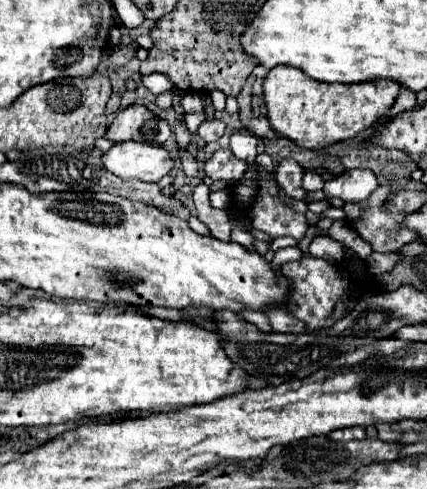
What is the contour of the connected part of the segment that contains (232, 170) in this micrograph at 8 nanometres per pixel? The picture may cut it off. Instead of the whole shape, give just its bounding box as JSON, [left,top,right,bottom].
[204,149,248,185]

